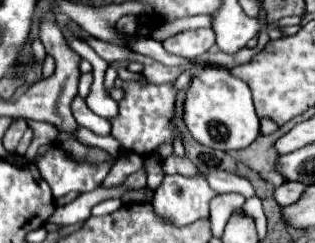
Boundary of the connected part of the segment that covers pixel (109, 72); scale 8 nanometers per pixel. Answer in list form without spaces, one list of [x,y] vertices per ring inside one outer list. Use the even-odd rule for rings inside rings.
[[[118,61],[113,62],[109,65],[105,73],[105,93],[109,95],[111,93],[111,89],[114,86],[114,80],[117,78],[117,68],[118,67],[127,67],[129,62],[126,61]]]

